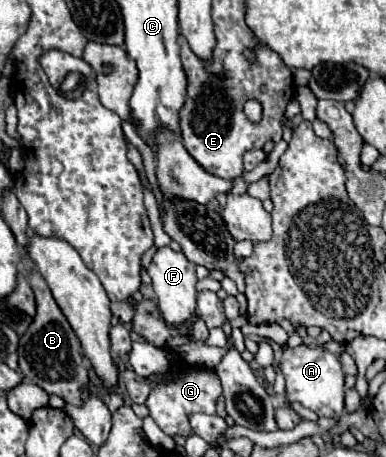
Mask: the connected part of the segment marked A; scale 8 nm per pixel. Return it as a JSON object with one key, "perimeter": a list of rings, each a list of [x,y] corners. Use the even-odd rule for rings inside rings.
{"perimeter":[[[299,344],[295,348],[285,346],[281,356],[281,374],[285,378],[285,398],[287,402],[299,402],[303,408],[313,410],[317,416],[339,420],[345,412],[343,408],[343,380],[341,362],[335,354],[323,348],[323,344],[307,346]]]}

